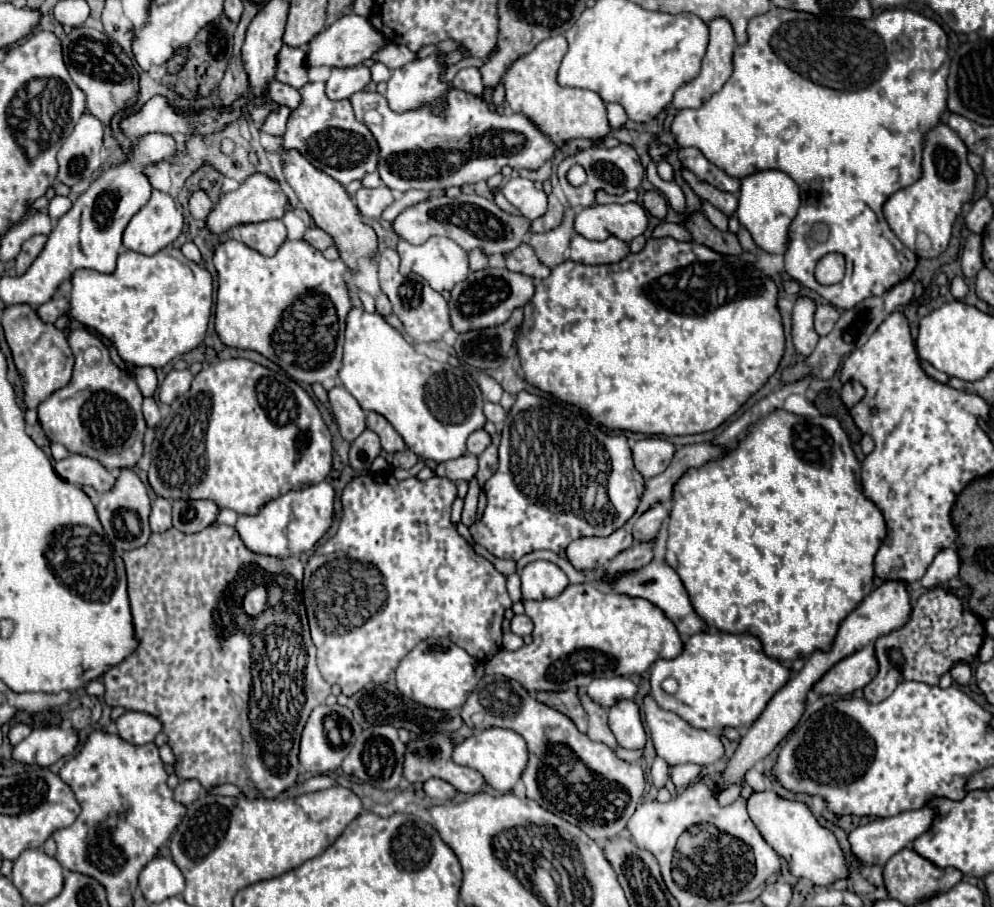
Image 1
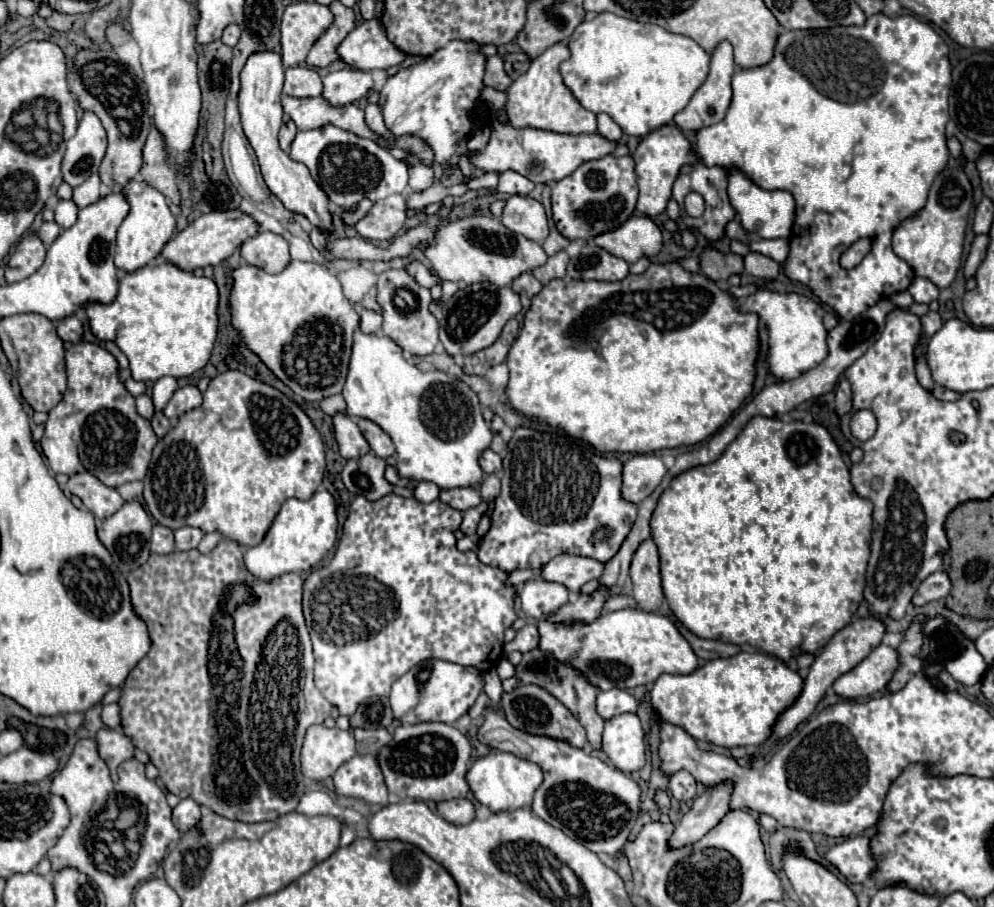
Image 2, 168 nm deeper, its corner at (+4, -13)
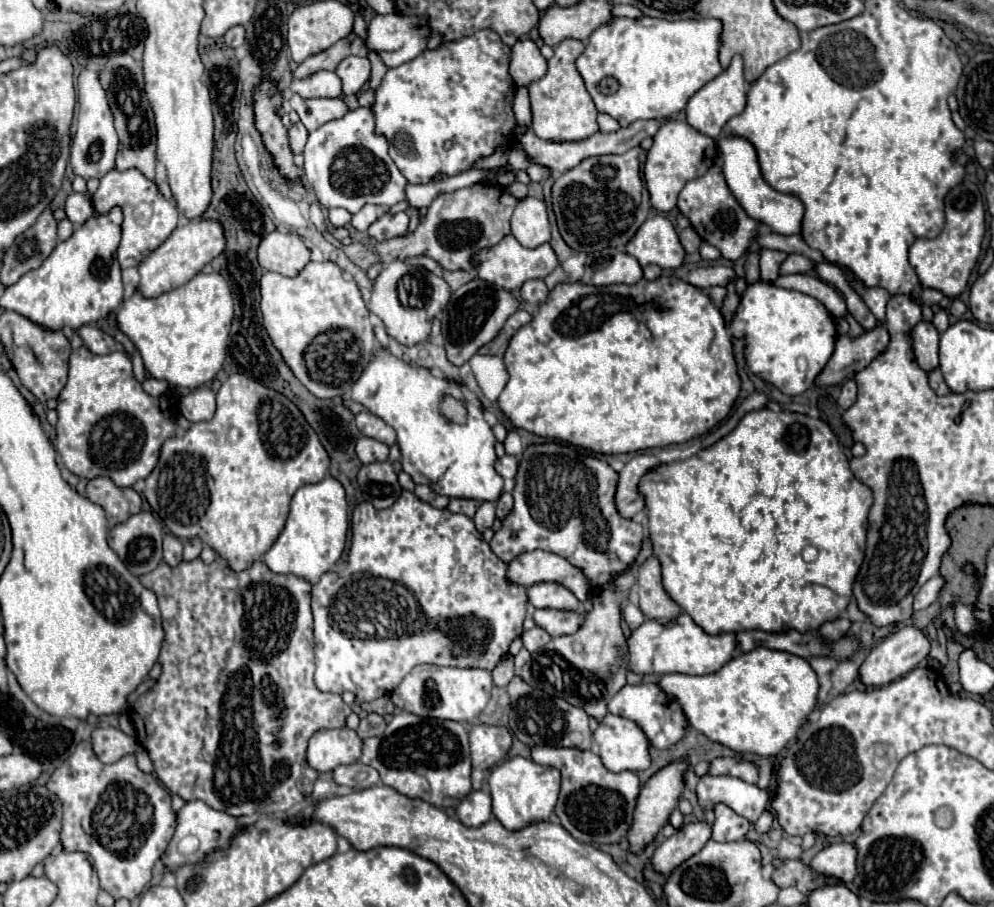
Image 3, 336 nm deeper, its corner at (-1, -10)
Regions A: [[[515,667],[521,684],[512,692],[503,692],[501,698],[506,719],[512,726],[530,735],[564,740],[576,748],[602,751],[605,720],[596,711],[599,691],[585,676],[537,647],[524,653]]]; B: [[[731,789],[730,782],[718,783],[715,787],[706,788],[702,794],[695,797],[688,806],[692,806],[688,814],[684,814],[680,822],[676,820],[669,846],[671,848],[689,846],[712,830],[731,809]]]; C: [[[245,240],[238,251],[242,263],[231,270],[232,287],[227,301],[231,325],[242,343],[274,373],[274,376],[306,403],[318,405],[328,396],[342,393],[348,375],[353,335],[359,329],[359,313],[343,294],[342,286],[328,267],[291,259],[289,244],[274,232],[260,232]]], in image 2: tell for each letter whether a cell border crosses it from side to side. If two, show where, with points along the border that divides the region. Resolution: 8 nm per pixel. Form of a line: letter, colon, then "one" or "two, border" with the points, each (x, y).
A: two, border (521, 683), (539, 685), (549, 691), (582, 726), (586, 734), (588, 748)
B: one
C: two, border (291, 259), (276, 273), (269, 273), (255, 265), (242, 262)

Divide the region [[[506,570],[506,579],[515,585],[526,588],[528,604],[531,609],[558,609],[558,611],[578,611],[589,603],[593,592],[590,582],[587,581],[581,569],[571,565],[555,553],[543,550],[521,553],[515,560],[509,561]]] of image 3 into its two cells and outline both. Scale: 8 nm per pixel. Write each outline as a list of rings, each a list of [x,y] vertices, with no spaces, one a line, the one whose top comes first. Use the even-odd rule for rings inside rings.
[[[543,550],[521,553],[506,565],[506,579],[515,585],[522,585],[523,588],[545,582],[563,585],[573,592],[581,606],[585,605],[585,601],[589,603],[593,596],[590,582],[582,570],[555,553]]]
[[[537,583],[526,588],[528,604],[531,609],[558,609],[558,611],[578,611],[580,601],[573,592],[556,583]]]

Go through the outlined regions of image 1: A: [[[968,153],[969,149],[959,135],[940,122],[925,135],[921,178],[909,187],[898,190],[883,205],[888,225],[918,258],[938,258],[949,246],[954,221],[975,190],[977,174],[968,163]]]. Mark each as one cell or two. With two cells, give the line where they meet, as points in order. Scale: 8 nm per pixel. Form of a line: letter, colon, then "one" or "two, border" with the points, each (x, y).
A: one

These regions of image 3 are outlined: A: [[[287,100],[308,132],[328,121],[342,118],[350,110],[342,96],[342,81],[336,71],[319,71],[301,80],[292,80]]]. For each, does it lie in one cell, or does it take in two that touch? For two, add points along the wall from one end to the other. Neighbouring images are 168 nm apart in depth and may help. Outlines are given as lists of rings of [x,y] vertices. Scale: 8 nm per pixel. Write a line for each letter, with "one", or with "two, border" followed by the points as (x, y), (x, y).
A: two, border (289, 93), (297, 93), (304, 98), (341, 98)

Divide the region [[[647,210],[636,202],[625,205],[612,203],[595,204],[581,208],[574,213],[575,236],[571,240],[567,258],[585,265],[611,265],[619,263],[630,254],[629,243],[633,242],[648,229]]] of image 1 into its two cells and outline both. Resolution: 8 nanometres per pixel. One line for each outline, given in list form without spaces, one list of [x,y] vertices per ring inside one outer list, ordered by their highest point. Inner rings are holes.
[[[636,202],[595,204],[574,213],[575,232],[590,240],[617,237],[627,244],[648,229],[647,210]]]
[[[575,234],[571,240],[567,258],[585,265],[611,265],[619,263],[630,254],[630,247],[617,237],[609,237],[605,241],[590,240]]]

